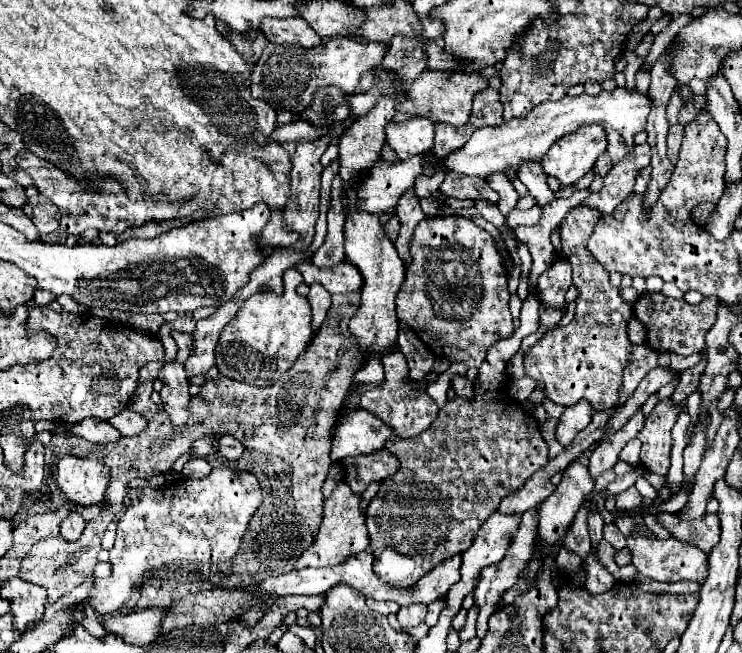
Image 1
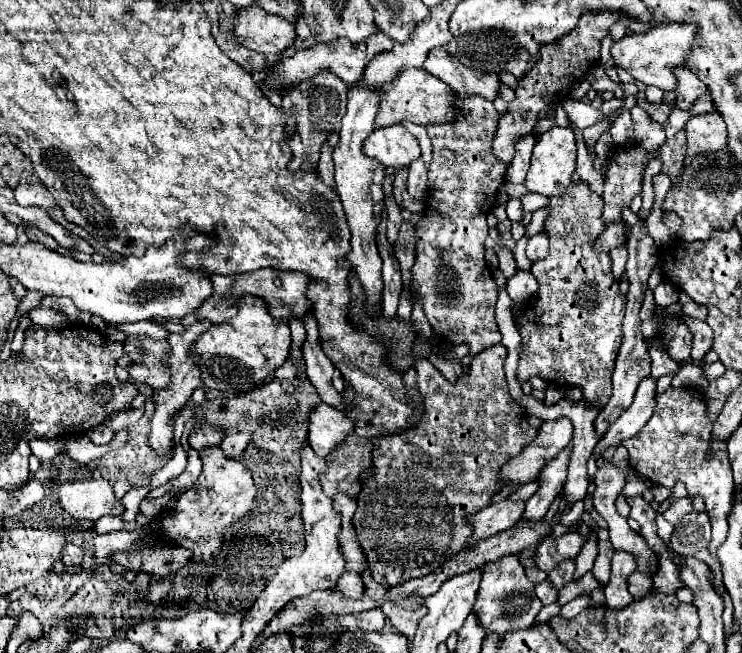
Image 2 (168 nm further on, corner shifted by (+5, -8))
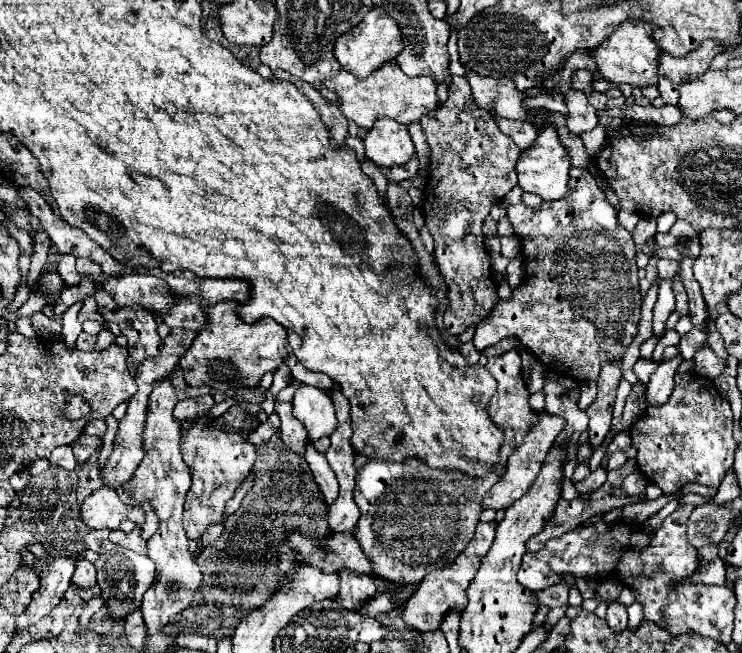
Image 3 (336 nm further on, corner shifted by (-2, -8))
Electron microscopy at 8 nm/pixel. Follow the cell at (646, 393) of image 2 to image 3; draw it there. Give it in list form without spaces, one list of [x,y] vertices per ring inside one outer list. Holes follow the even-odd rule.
[[[681,354],[675,358],[663,360],[659,368],[651,374],[651,380],[647,384],[647,406],[659,406],[669,400],[673,390],[673,376],[677,374],[677,368],[683,360],[685,358]]]

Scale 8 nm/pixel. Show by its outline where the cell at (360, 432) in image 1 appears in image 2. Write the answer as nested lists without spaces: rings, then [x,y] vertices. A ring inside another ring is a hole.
[[[320,404],[312,410],[308,442],[316,456],[326,458],[332,452],[332,448],[340,446],[348,438],[348,434],[354,434],[354,424],[352,418],[344,412],[328,404]]]

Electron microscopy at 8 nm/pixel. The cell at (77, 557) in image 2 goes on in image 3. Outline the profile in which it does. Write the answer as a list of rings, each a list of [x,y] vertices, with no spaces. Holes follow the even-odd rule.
[[[79,560],[73,574],[73,584],[79,588],[95,586],[95,566],[89,560]]]

